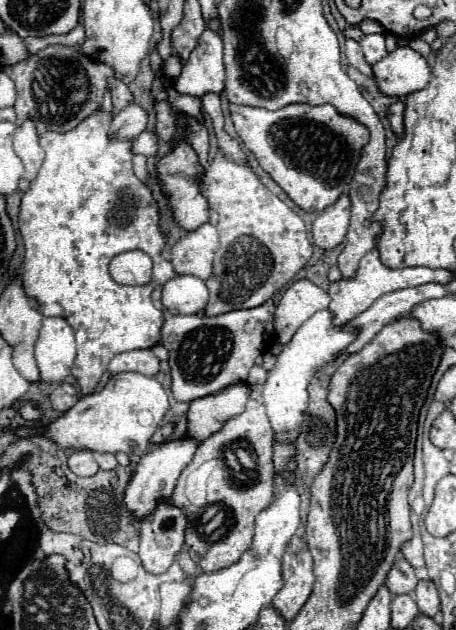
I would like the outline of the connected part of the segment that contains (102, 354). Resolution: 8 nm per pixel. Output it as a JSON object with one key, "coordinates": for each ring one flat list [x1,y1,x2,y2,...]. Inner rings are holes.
{"coordinates":[[106,93,104,105,100,111,84,119,76,129,68,133,48,131,40,137,40,145,46,151,46,159,30,183,30,189,22,193,22,203,18,215,19,231,24,239,24,265,22,265,22,283,28,297,40,303,40,313,44,317,62,317,76,333,78,355,72,365,72,375,78,381,84,395,92,393,98,387,102,373,108,369,108,363,114,355,134,349,150,349,162,341,162,325,164,315,152,305,152,291,162,287,176,273,172,263,160,257,164,247,164,237,158,229,158,209,150,195,150,189,134,175,130,151,132,141,120,141,108,135,108,125,112,121,110,115,112,103],[140,249,148,253,154,261,154,275,148,285,128,287,118,285,110,273,108,263,118,253]]}

